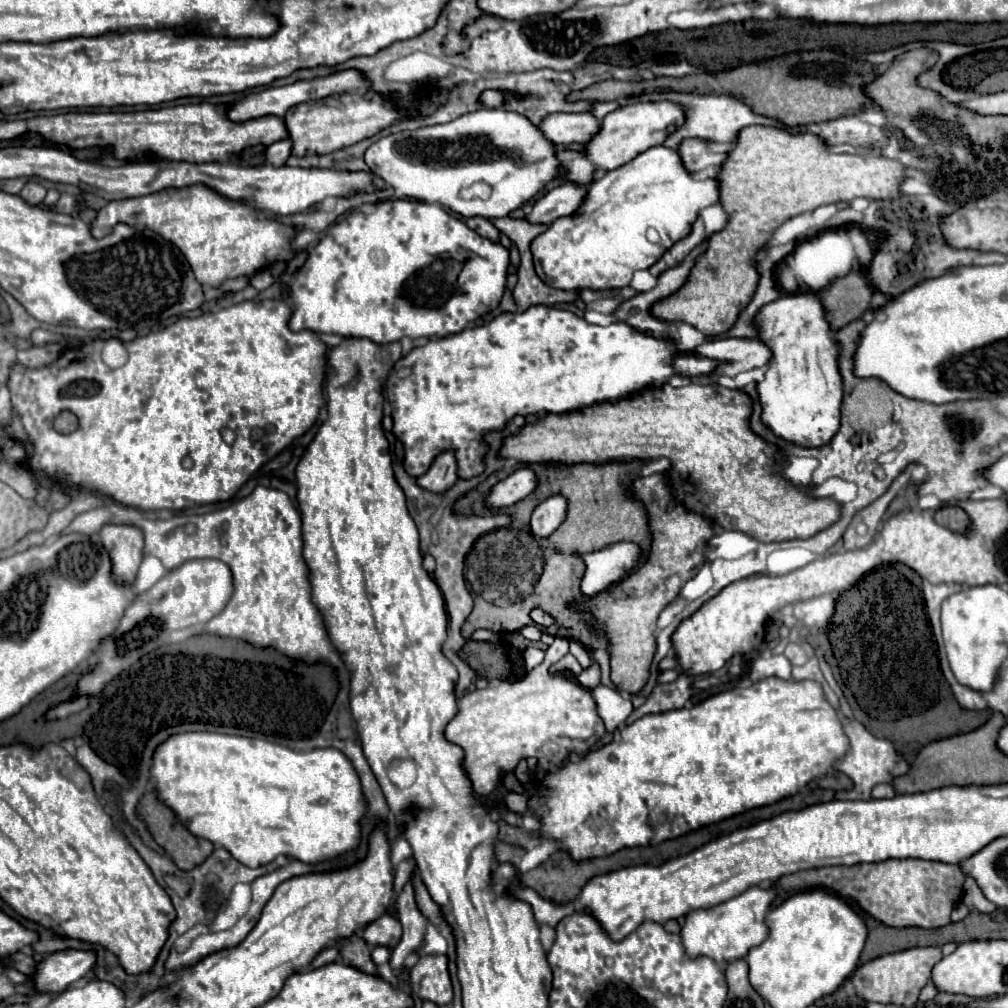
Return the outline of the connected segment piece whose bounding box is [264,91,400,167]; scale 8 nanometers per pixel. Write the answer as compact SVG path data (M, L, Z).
M366 91L366 93L344 93L340 99L320 99L314 103L294 105L284 115L284 125L288 125L290 141L276 141L266 147L264 157L266 163L272 167L280 167L290 157L290 145L292 155L304 157L304 155L326 155L334 153L338 149L344 149L348 145L354 145L366 137L372 137L376 131L388 127L390 123L398 121L400 113L394 111L378 93Z

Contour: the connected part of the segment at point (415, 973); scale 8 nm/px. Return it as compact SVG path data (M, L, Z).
M420 955L418 963L410 969L412 993L436 1005L448 1005L454 997L452 981L448 975L446 955Z

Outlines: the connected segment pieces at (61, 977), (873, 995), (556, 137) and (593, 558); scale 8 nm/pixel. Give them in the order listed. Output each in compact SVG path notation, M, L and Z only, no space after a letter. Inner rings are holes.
M68 949L52 953L38 963L32 975L34 989L38 993L62 993L66 987L86 975L94 961L96 957L92 951Z
M914 947L914 949L906 949L906 951L898 951L892 955L882 955L878 959L872 959L872 961L864 963L862 967L858 967L850 979L856 987L856 993L864 1001L912 1007L918 1003L920 991L932 979L932 967L940 959L942 959L940 947Z
M554 113L542 119L538 129L554 145L586 143L600 127L600 121L592 113Z
M614 543L602 551L584 555L586 575L582 581L582 593L592 597L604 591L608 585L620 581L630 573L640 559L640 547L634 543Z

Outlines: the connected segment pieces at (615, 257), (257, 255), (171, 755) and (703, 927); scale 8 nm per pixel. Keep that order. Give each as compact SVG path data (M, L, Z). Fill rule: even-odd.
M684 139L676 149L680 157L674 149L662 145L650 147L626 165L592 181L584 205L576 213L550 223L548 229L532 241L530 251L538 277L566 291L628 287L634 271L650 269L672 243L690 233L694 219L704 207L718 203L718 183L716 179L706 178L717 175L726 153L708 153L706 145L708 143L698 139ZM648 227L660 233L662 247L646 239Z
M204 185L164 189L144 197L110 201L96 213L96 219L90 223L90 233L100 239L112 233L118 223L154 231L164 237L164 241L172 241L184 253L196 281L208 287L220 287L226 279L252 277L276 261L290 259L290 237L294 235L292 227L276 223L274 219L258 219L256 209L238 201L228 201Z
M176 733L170 735L168 739L164 739L156 749L154 749L154 757L152 757L152 767L150 767L150 781L154 781L156 785L156 793L160 793L160 801L164 801L164 805L168 805L172 809L172 813L176 815L176 819L196 837L208 839L214 845L220 845L224 849L228 849L232 853L232 857L236 857L240 863L248 865L248 867L260 867L264 863L274 861L278 855L286 855L292 859L300 859L304 863L318 863L324 859L332 859L348 849L354 849L358 839L360 839L360 817L366 811L366 801L362 795L362 787L360 787L360 779L352 767L352 763L348 761L348 757L344 753L340 753L338 749L315 748L306 753L298 753L292 751L288 747L282 747L278 743L270 743L270 741L262 741L262 739L250 739L250 737L240 737L240 735L224 735L224 733Z
M750 887L744 893L712 907L712 909L698 909L686 915L686 921L680 931L680 939L686 951L686 957L710 957L716 963L732 963L744 959L746 953L760 945L768 937L768 927L764 917L770 909L772 899L776 897L774 887Z

